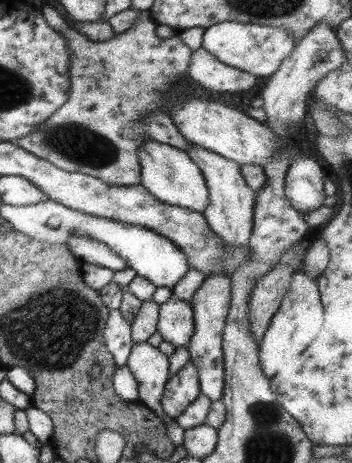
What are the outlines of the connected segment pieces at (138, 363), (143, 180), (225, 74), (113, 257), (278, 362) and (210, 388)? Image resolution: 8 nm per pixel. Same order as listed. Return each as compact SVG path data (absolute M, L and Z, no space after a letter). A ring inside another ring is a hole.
M134 344L125 366L137 384L137 401L151 410L151 413L164 424L166 436L171 444L175 447L182 445L183 434L186 430L177 427L173 423L173 419L163 413L160 406L164 385L170 378L168 357L164 356L158 347L148 344Z
M143 137L136 149L140 166L140 185L163 204L187 208L202 213L207 208L208 192L201 171L187 155L178 148L161 144L149 137Z
M203 47L191 51L187 73L201 88L213 92L243 92L257 82L256 76L219 62Z
M69 235L67 248L71 254L82 263L105 267L109 270L123 270L125 260L121 259L115 251L109 251L109 247L97 242L87 235Z
M301 270L295 272L277 312L271 317L271 322L259 341L258 361L262 374L271 379L277 372L285 370L296 361L303 349L317 336L323 319L324 312L316 281L305 276Z
M207 274L195 289L189 304L193 317L193 335L187 341L187 352L197 372L200 394L209 401L221 399L223 389L222 328L231 302L231 280L221 274Z

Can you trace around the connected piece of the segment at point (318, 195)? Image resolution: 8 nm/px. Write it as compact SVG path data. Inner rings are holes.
M298 156L284 178L284 195L299 214L306 214L323 205L324 169L307 156Z

